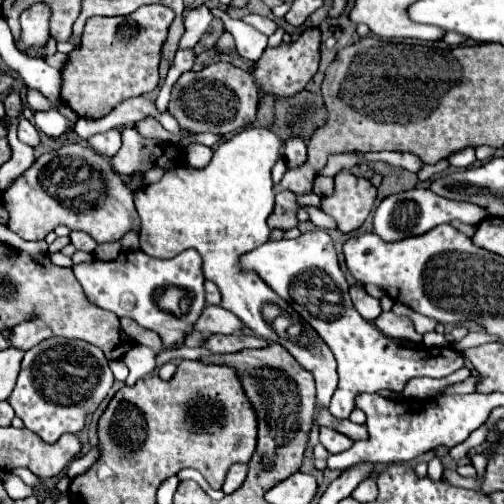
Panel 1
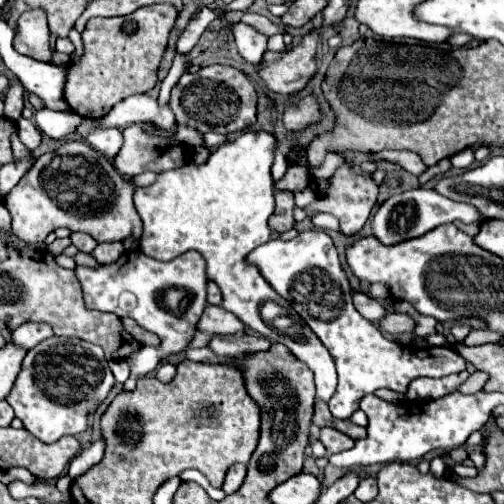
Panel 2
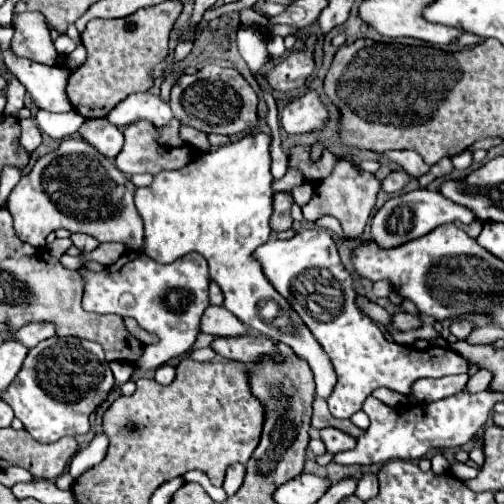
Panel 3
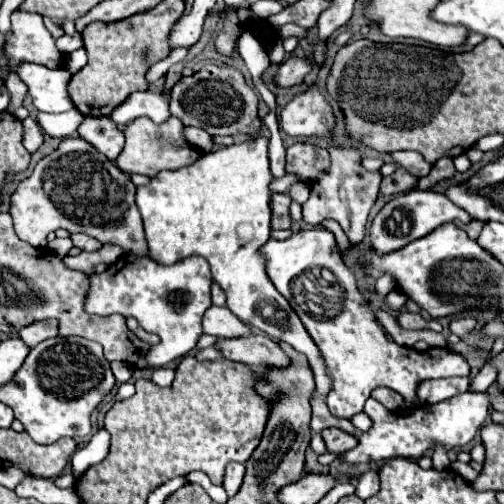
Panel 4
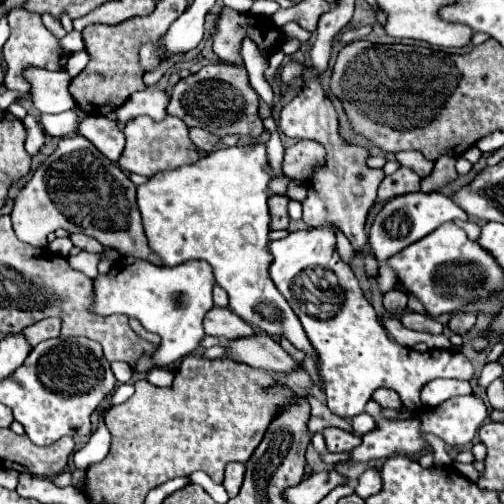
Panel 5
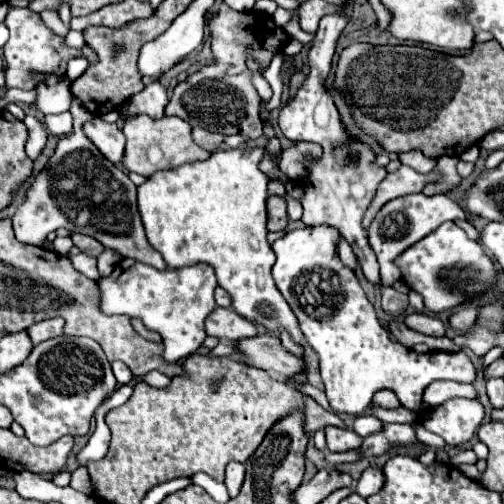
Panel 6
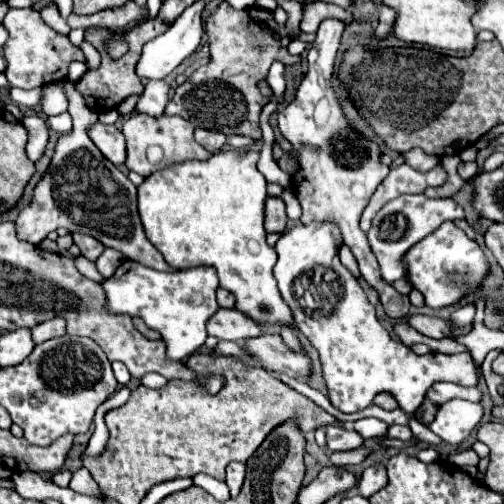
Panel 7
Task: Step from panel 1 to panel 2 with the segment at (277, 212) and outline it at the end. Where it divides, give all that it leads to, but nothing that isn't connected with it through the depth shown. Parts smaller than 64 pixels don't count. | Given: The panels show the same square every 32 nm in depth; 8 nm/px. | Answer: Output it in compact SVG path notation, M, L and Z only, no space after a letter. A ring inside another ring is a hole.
M286 190L276 192L276 208L268 224L274 232L286 232L294 228L296 220L294 220L294 194L292 192L286 192Z

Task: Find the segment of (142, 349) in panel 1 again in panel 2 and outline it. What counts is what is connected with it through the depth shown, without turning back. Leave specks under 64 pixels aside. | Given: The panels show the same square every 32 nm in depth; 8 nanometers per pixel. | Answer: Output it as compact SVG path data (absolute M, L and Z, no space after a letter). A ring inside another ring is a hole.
M138 250L122 252L118 262L112 264L100 264L98 268L90 266L76 266L74 268L82 290L84 290L84 302L88 308L96 308L102 312L114 312L116 316L134 318L142 328L154 332L160 336L162 344L158 347L142 346L131 356L126 358L130 366L130 378L124 382L124 388L132 390L134 382L140 376L146 376L156 370L158 362L166 354L176 354L188 346L188 342L194 336L196 322L202 316L202 310L206 308L206 282L204 276L204 258L190 250L180 254L178 258L170 262L160 262L156 258L150 258ZM170 288L182 290L182 300L178 302L178 308L168 308L164 302L164 296Z

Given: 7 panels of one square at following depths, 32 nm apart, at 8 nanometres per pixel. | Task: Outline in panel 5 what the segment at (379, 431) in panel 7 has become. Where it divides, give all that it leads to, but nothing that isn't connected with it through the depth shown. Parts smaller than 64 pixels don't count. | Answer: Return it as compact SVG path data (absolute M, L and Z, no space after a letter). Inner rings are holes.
M358 414L354 416L354 430L360 434L366 434L374 428L374 420L368 414Z

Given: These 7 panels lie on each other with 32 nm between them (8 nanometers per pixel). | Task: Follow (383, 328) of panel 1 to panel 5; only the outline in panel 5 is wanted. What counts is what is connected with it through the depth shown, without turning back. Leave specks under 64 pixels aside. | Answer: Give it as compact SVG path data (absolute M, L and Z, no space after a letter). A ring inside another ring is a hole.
M404 312L400 316L400 322L410 330L424 330L424 332L434 332L434 334L442 332L442 324L436 318L414 314L414 312Z

